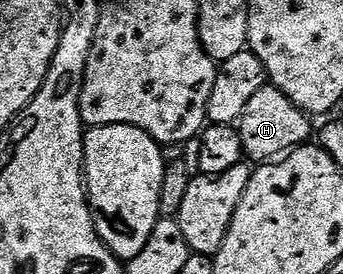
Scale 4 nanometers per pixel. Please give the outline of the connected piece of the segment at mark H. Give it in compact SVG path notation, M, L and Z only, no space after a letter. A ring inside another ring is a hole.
M267 84L259 88L259 92L255 92L255 97L248 102L239 123L245 158L253 164L264 164L306 145L312 139L309 137L315 134L315 126L313 130L309 122L312 122L310 115L300 110L278 86Z

